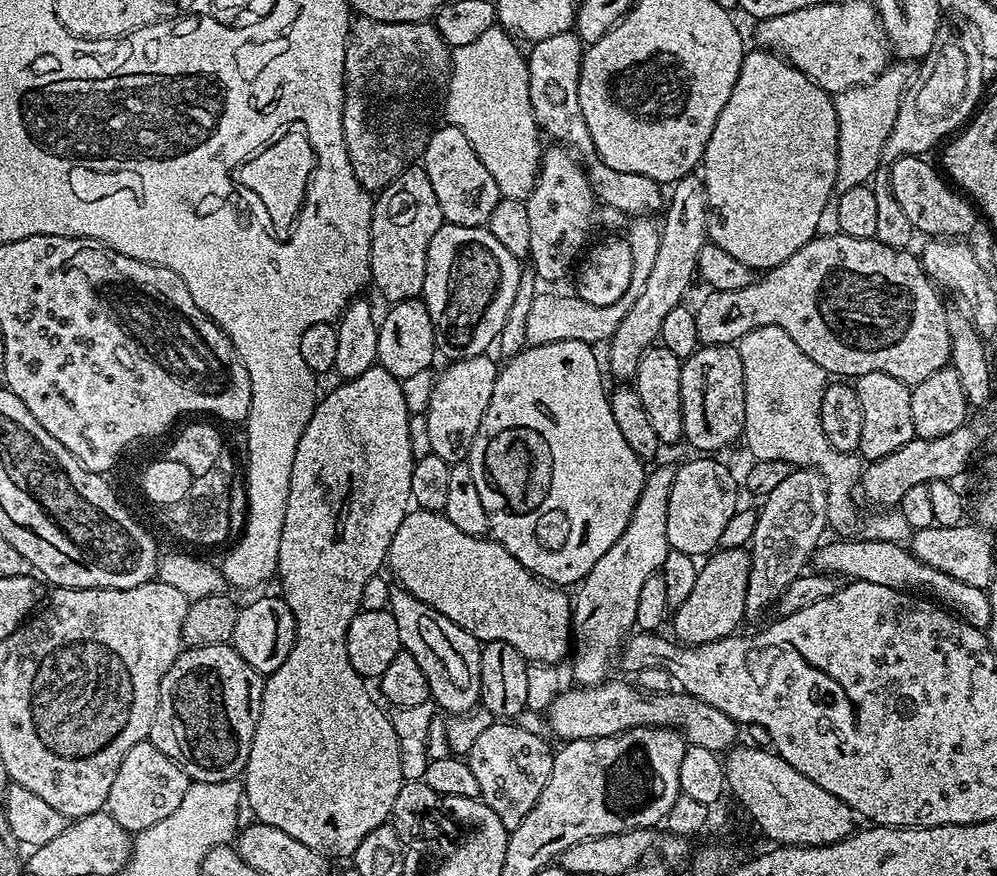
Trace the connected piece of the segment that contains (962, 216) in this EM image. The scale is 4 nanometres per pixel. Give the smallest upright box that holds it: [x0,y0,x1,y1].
[887,156,977,238]

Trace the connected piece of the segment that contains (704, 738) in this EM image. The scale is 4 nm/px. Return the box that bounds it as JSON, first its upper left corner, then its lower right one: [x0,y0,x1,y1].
[548,678,740,754]

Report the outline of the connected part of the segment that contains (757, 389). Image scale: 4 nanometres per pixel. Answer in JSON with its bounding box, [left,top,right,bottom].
[738,326,913,543]

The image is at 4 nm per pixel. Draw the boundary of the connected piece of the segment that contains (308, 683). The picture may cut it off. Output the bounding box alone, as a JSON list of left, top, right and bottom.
[242,366,414,858]

